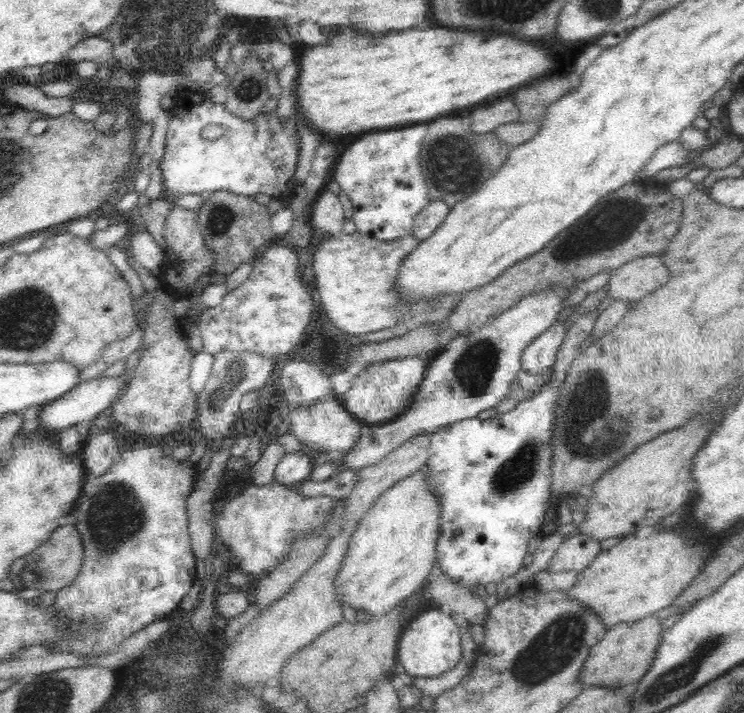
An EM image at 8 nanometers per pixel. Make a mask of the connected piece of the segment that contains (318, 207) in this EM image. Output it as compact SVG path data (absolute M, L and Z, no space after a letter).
M329 190L322 191L313 204L308 219L314 229L332 235L342 232L347 218L344 217L338 194Z

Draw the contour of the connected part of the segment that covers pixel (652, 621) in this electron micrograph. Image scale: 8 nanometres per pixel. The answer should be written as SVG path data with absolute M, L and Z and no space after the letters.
M653 615L633 623L620 622L611 626L590 649L579 674L581 683L586 687L604 688L622 688L637 683L648 672L656 654L664 632L661 623L663 619Z

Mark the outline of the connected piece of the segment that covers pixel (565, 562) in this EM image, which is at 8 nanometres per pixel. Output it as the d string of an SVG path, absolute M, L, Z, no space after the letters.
M576 532L561 542L545 570L581 573L600 552L600 540Z

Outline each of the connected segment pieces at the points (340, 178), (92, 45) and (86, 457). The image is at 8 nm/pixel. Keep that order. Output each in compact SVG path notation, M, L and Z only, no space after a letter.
M418 124L398 130L368 132L338 157L332 180L338 182L351 200L351 218L364 237L388 242L410 235L416 216L431 201L419 161L427 130L426 124Z
M100 35L92 36L75 44L67 53L74 63L80 61L94 62L104 71L111 70L117 64L113 54L112 43Z
M114 432L94 436L85 442L81 450L86 475L94 474L94 476L99 477L100 474L105 474L116 463L120 454Z

